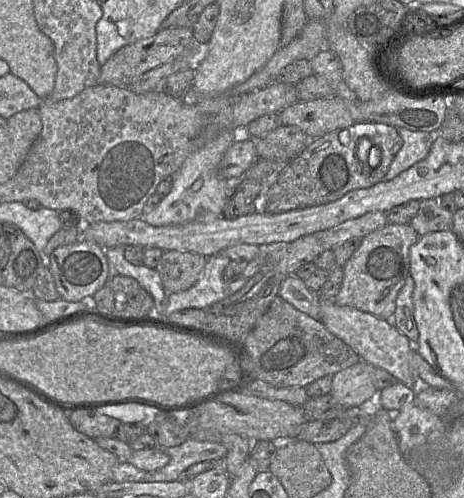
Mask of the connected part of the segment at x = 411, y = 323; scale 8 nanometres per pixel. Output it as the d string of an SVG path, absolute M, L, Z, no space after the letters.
M411 275L405 281L396 299L396 309L392 318L394 326L415 345L419 340L419 331L414 318L413 291L415 283Z

